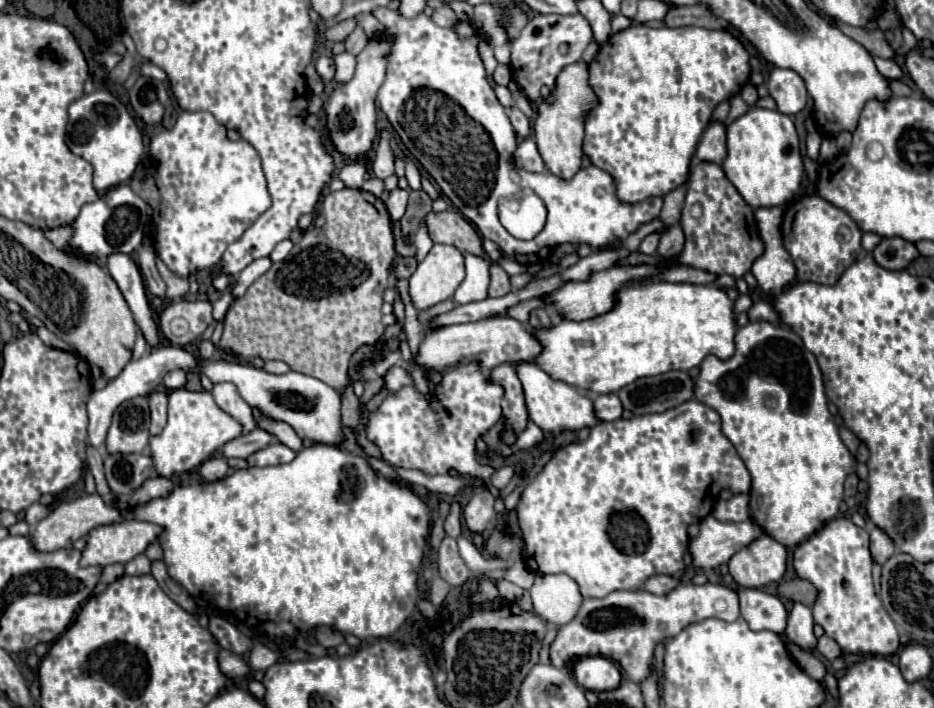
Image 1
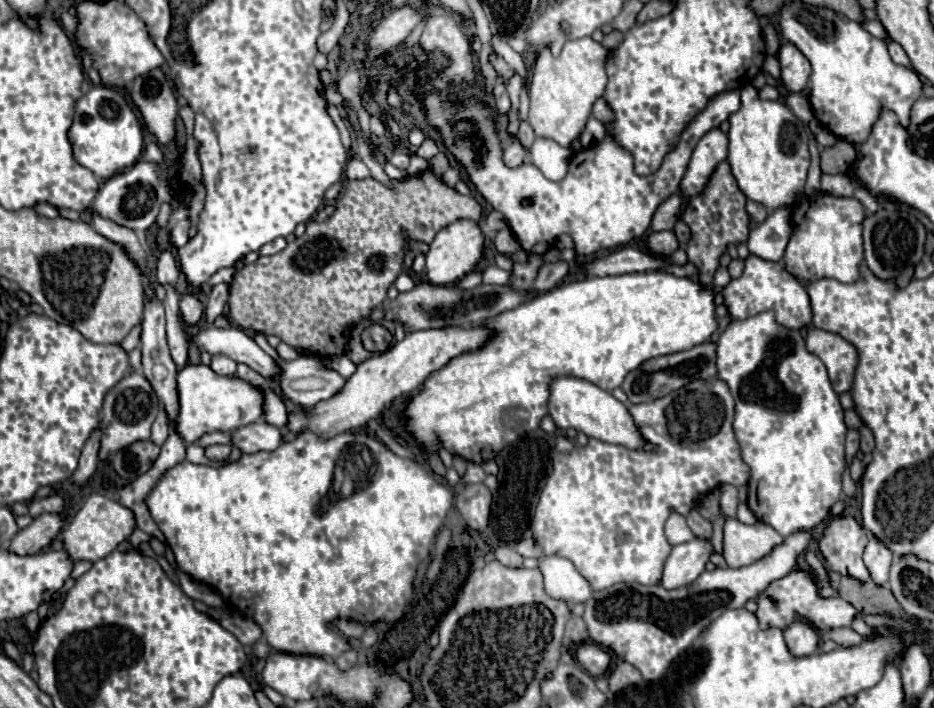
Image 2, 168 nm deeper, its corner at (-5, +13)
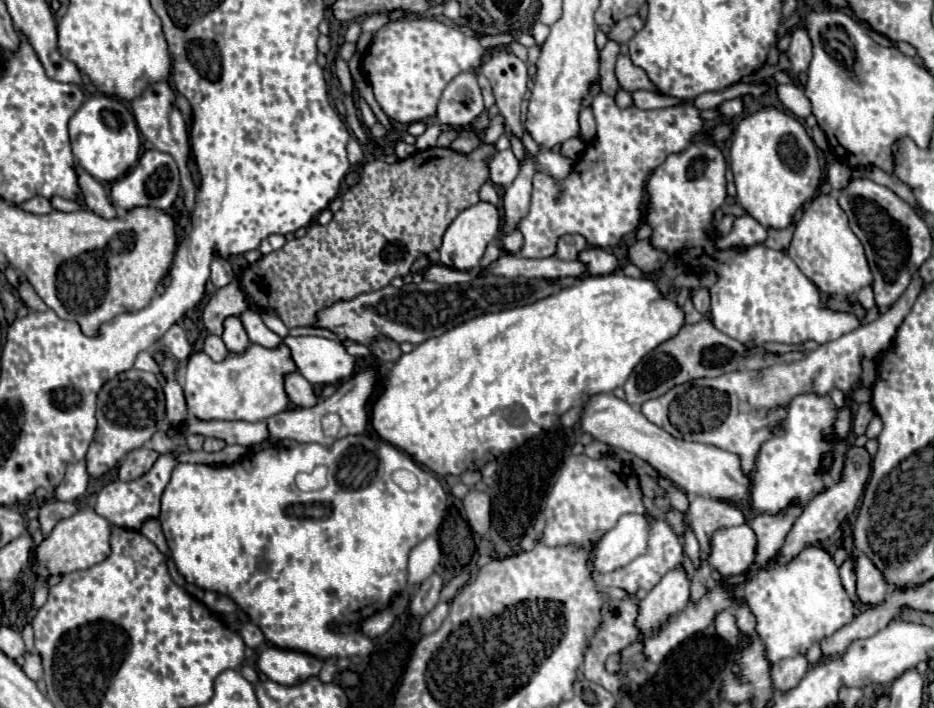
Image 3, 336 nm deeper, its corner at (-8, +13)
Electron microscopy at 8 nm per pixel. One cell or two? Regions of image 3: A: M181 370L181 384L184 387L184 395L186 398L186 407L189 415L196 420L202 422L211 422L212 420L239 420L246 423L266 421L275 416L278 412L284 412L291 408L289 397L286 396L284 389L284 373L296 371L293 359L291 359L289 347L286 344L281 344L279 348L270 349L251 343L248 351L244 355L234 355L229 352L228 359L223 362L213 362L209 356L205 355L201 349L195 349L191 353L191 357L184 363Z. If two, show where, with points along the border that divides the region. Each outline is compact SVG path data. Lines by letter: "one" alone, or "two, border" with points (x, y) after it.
A: one

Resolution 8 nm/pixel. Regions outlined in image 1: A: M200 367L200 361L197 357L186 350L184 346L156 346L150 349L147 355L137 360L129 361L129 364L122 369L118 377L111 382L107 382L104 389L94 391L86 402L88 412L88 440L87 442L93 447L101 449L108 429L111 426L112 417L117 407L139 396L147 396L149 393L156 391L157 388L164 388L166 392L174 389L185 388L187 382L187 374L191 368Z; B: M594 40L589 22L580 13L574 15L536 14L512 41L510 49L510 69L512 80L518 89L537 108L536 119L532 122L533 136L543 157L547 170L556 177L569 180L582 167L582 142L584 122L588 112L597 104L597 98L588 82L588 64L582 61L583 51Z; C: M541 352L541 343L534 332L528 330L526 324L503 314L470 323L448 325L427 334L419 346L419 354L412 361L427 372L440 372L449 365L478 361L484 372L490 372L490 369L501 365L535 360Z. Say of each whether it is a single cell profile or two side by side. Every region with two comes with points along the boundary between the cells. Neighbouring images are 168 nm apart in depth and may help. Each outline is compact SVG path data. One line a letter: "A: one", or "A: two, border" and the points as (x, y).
A: two, border (187, 372), (180, 368), (173, 369), (163, 377), (161, 386)
B: two, border (580, 60), (560, 71), (552, 91), (547, 87), (540, 91), (545, 100), (535, 107)
C: one

